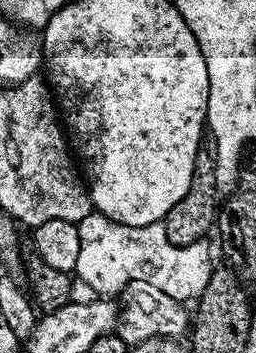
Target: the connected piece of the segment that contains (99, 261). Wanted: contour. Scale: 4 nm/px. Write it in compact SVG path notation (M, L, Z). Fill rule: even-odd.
M91 211L83 221L77 222L80 235L80 259L77 276L82 276L86 285L95 289L95 294L106 295L106 292L121 294L131 281L147 281L152 287L160 287L164 295L172 295L172 299L183 303L197 299L204 287L208 287L212 264L210 265L210 249L206 241L197 241L191 245L173 245L166 234L165 224L145 225L144 227L128 227L119 221L110 221L102 213Z

